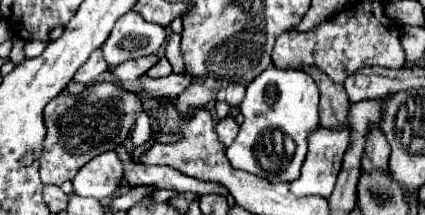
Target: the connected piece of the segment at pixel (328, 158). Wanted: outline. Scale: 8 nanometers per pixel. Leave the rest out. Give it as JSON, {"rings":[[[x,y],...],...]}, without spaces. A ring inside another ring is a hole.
{"rings":[[[318,126],[316,132],[308,134],[308,154],[302,166],[302,174],[296,182],[290,184],[292,194],[296,196],[324,196],[328,198],[334,190],[336,184],[336,176],[340,172],[340,164],[342,164],[342,156],[346,154],[348,146],[350,146],[350,128],[348,130],[328,130],[324,126]]]}

